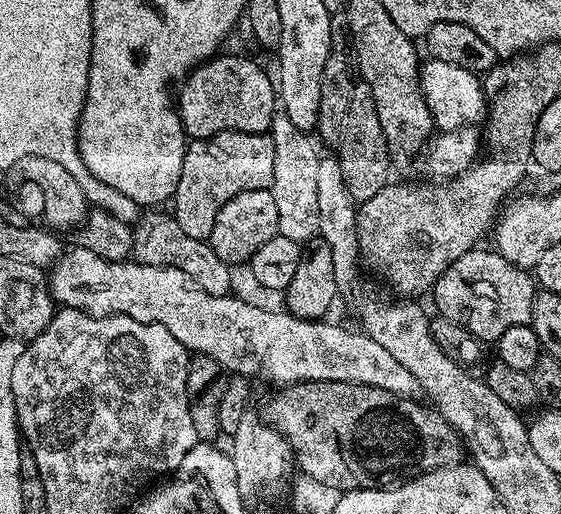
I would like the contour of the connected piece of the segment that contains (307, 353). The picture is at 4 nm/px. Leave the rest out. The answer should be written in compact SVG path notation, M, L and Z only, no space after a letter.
M82 247L68 248L49 269L51 295L60 306L80 309L91 317L128 317L141 323L153 323L165 327L173 339L177 339L192 354L212 357L223 365L228 374L255 379L260 373L271 381L294 383L296 381L344 381L358 385L381 387L393 391L399 397L414 398L420 392L419 381L404 364L399 363L381 343L369 339L369 335L343 325L326 325L326 320L306 321L286 311L274 313L262 309L251 301L242 301L236 295L218 297L199 289L189 275L180 269L166 269L164 265L141 265L134 259L110 261L101 259L93 251Z

